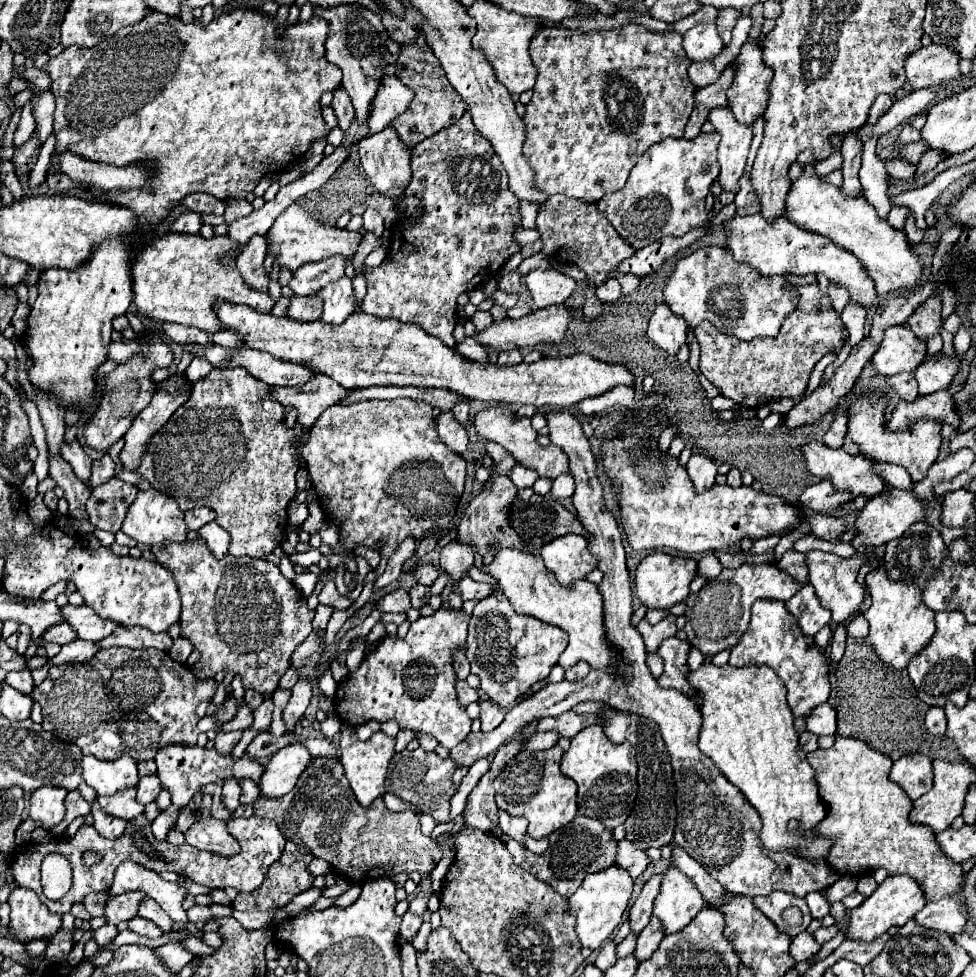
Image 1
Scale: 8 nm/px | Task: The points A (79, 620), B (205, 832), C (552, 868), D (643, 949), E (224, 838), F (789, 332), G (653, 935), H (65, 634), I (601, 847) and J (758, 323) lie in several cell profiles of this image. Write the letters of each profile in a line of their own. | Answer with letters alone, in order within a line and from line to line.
A
B E
C I
D G
F
H
J

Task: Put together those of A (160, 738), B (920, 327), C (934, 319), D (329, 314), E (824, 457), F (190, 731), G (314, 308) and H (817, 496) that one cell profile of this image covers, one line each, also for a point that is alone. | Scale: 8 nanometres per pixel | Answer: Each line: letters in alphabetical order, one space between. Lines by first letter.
A F
B C
D
E
G
H

